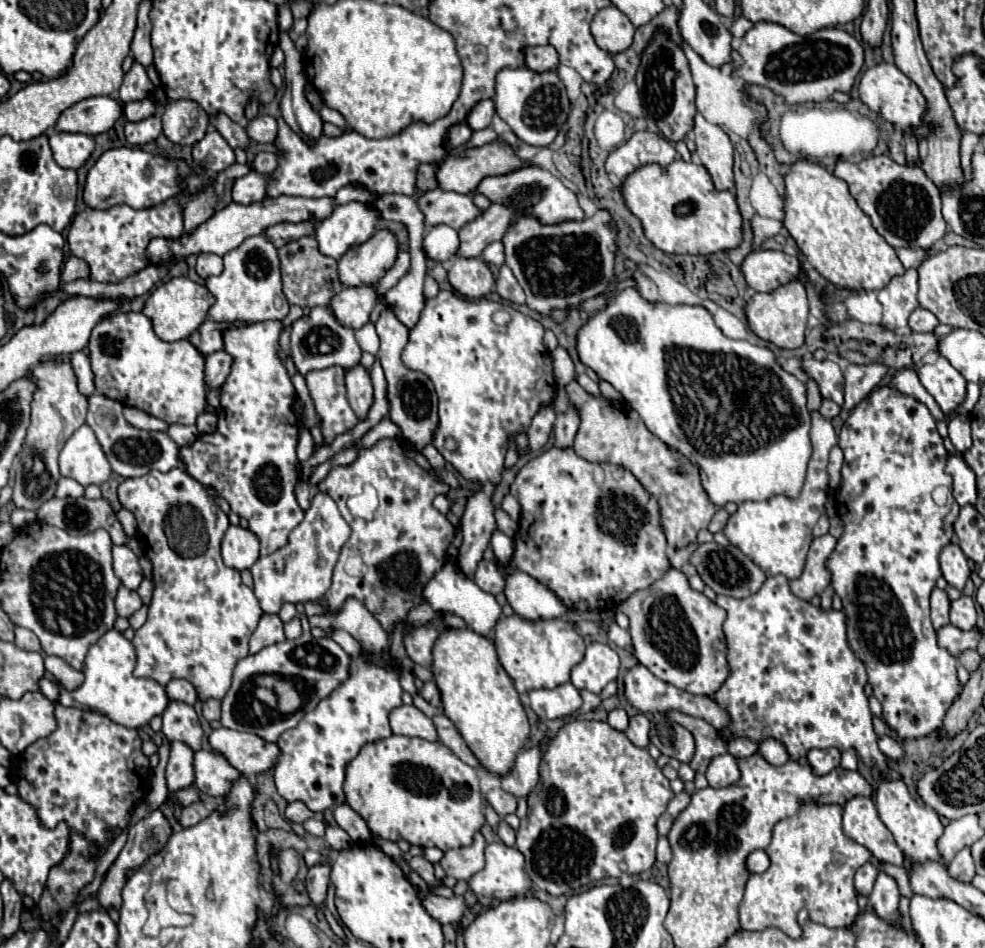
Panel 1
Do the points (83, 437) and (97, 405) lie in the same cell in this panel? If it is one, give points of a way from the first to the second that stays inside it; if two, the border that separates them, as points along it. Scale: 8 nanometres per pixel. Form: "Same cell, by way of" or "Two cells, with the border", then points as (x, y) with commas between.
Two cells, with the border (85, 423), (92, 428), (98, 442), (100, 442), (100, 446), (104, 449), (104, 454), (106, 454), (106, 458), (110, 462), (114, 476)

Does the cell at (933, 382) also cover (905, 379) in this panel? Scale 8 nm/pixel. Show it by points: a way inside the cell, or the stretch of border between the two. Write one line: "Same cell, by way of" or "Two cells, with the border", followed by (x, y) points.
Two cells, with the border (916, 368), (920, 382), (924, 385), (924, 388), (934, 397), (934, 400), (938, 403), (938, 406), (940, 406), (942, 412), (944, 412), (945, 415)

